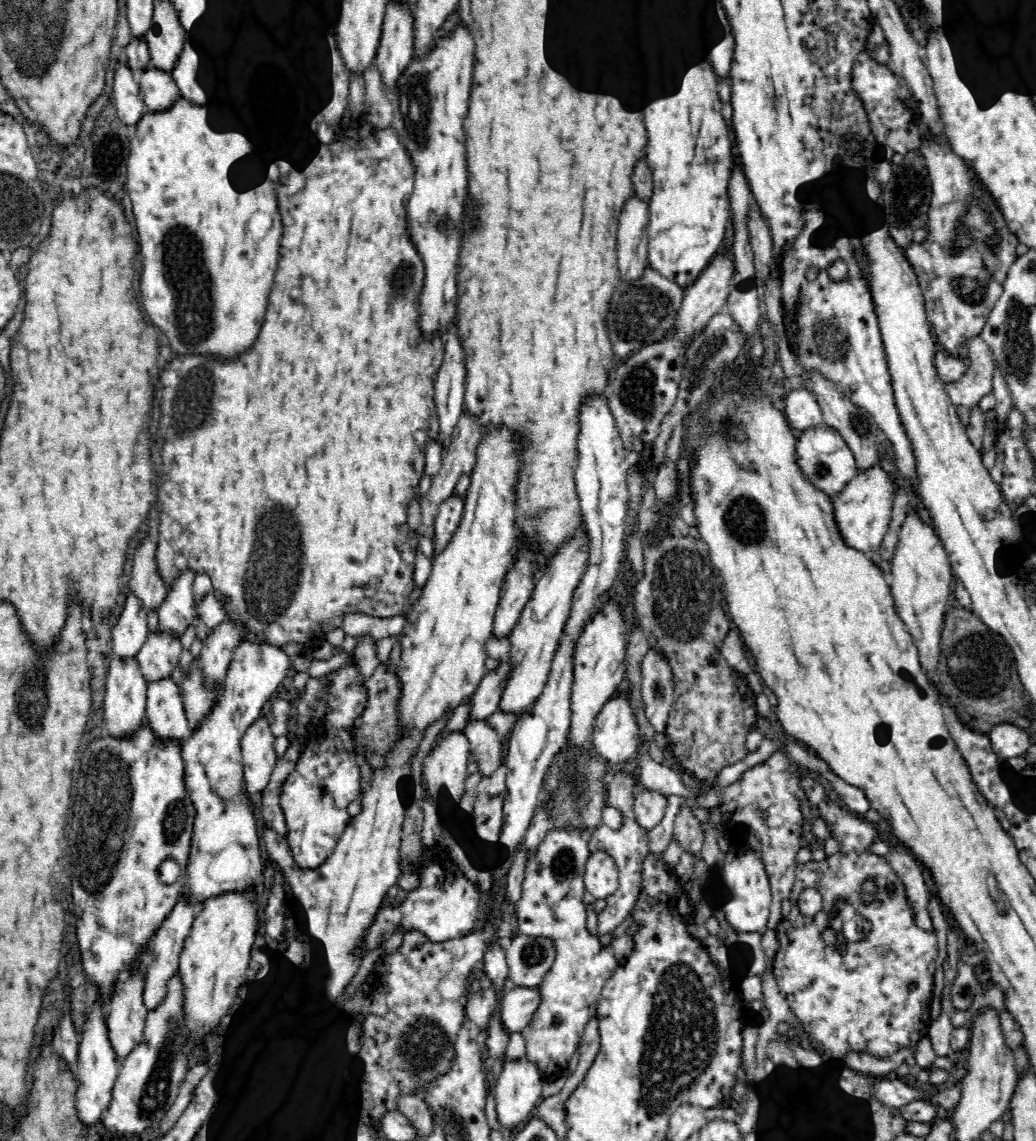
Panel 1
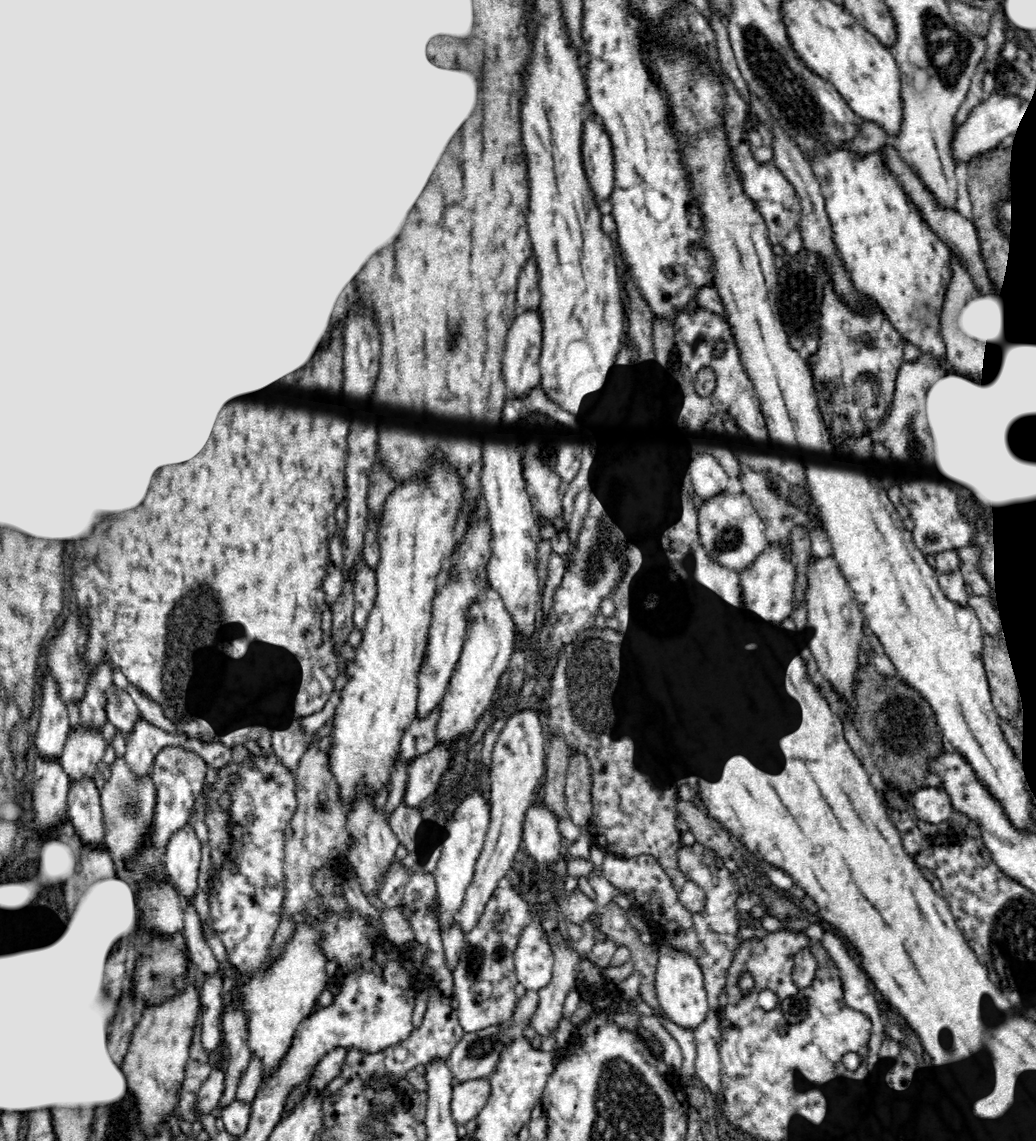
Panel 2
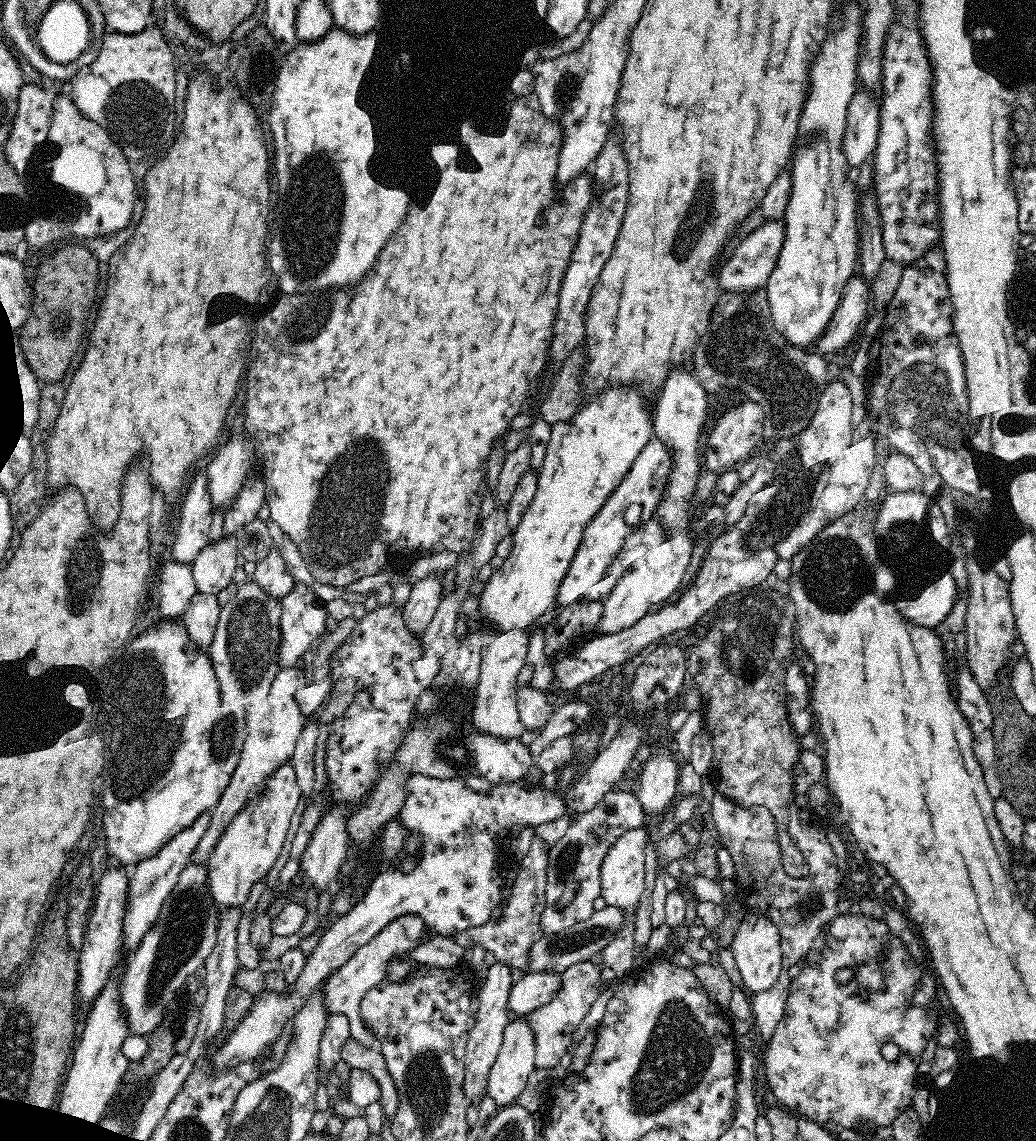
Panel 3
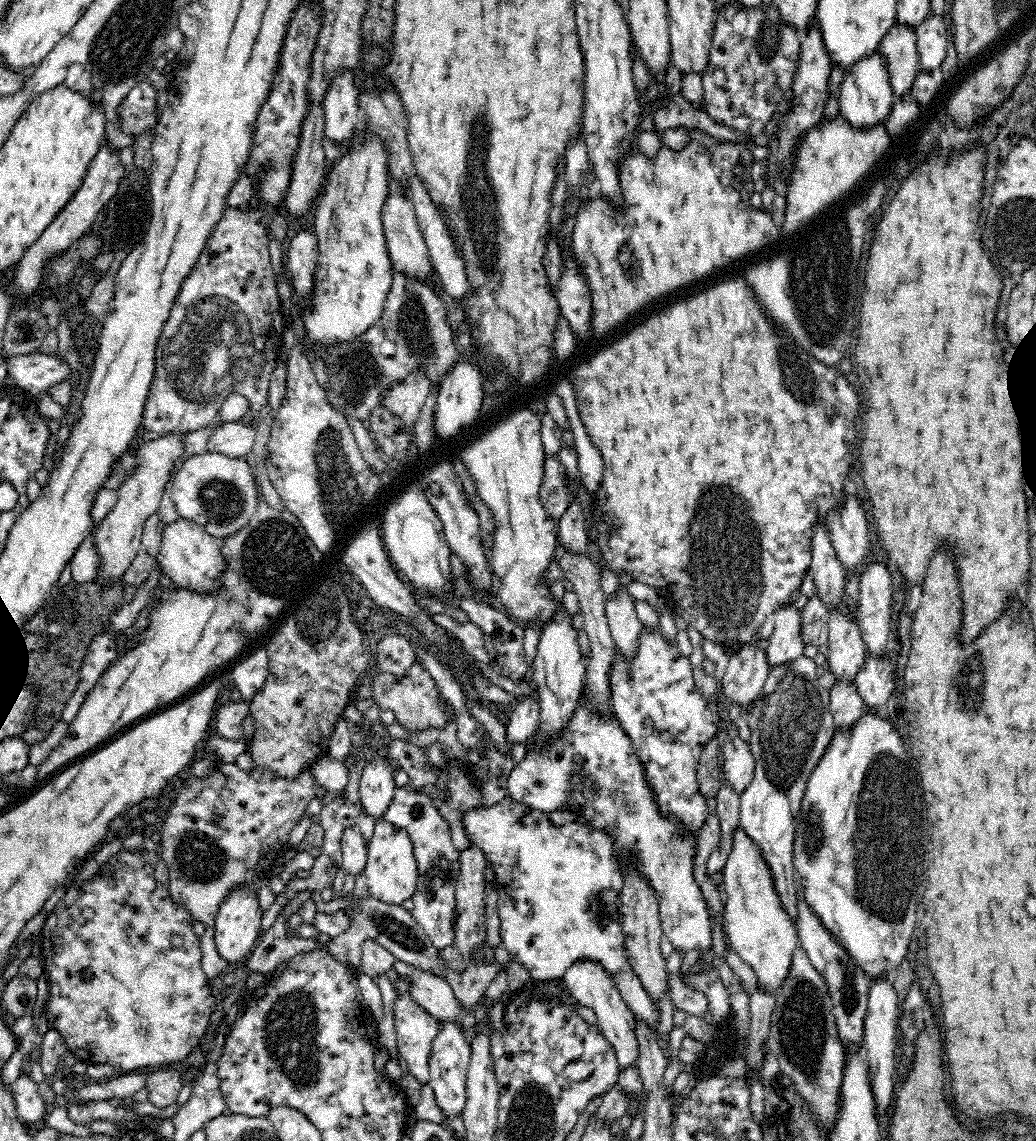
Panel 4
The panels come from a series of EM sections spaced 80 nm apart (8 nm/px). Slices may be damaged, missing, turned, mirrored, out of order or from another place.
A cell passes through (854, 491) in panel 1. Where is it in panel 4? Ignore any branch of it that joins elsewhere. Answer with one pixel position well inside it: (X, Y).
(190, 558)

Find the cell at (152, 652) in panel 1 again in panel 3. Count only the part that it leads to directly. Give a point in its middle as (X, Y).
(214, 567)

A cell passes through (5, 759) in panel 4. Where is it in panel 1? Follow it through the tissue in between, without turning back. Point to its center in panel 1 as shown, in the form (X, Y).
(1008, 740)

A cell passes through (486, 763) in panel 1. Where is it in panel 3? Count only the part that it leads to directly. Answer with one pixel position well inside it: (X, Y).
(535, 713)

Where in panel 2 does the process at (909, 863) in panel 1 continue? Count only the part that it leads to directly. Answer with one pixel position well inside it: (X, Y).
(856, 992)

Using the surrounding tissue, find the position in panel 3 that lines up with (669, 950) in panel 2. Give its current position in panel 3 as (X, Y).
(756, 902)

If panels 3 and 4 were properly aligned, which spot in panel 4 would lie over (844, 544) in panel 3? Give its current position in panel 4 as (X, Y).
(277, 522)

